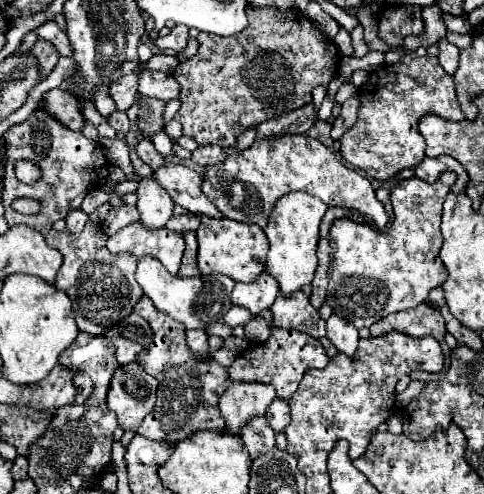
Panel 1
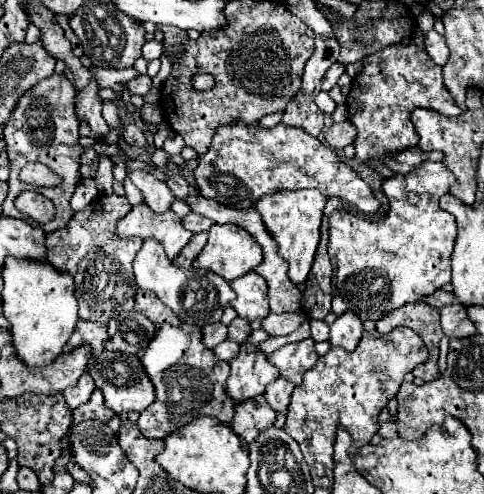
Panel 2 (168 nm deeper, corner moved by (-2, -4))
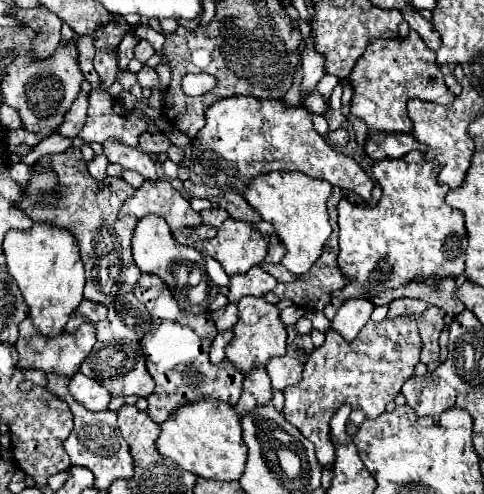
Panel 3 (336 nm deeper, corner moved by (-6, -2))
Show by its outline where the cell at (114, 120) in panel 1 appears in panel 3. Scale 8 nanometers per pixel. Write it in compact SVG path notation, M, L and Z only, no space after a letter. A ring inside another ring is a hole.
M146 132L146 134L140 136L140 148L142 148L144 152L148 152L148 154L156 154L156 156L158 156L158 154L164 154L164 152L168 152L170 146L172 146L172 144L170 144L168 136L162 134L162 132L156 132L156 134Z

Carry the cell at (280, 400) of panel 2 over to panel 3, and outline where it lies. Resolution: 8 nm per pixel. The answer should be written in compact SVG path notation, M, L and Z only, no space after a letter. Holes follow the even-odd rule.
M288 354L272 358L268 362L268 376L272 380L272 388L284 390L290 384L298 384L302 376L302 362L298 358L292 358Z

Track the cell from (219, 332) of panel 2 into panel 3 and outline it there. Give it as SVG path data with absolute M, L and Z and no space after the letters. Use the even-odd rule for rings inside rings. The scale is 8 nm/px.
M228 302L228 306L226 306L226 308L214 310L214 312L212 312L212 318L214 318L214 324L216 324L218 332L222 332L222 330L228 330L228 328L232 328L232 326L236 324L236 320L238 320L236 304Z

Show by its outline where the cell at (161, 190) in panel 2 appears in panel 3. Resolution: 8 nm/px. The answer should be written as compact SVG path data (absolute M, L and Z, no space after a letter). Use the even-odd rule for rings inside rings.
M106 140L102 144L102 148L104 148L104 154L110 162L116 162L126 170L136 170L146 180L158 180L156 162L146 152L142 152L140 148L132 148L132 146L120 144L116 140Z

